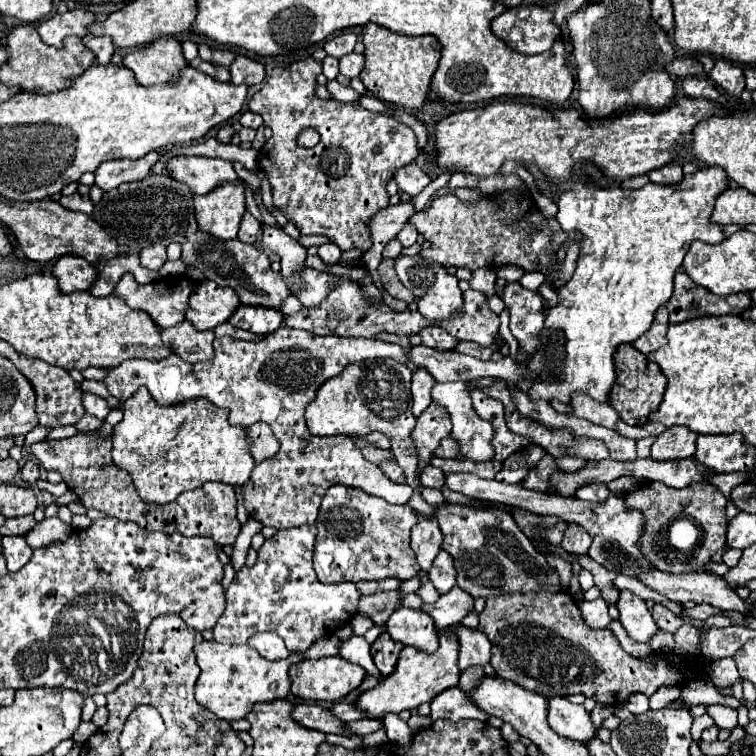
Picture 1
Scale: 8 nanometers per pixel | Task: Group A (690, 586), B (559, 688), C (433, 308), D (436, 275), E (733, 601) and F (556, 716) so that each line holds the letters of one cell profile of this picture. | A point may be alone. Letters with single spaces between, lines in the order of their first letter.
A E
B
C D
F

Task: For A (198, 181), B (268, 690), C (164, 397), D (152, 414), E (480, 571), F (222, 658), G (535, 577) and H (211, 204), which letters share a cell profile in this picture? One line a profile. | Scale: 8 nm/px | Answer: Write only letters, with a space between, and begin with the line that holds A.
A
B F
C
D
E G
H

